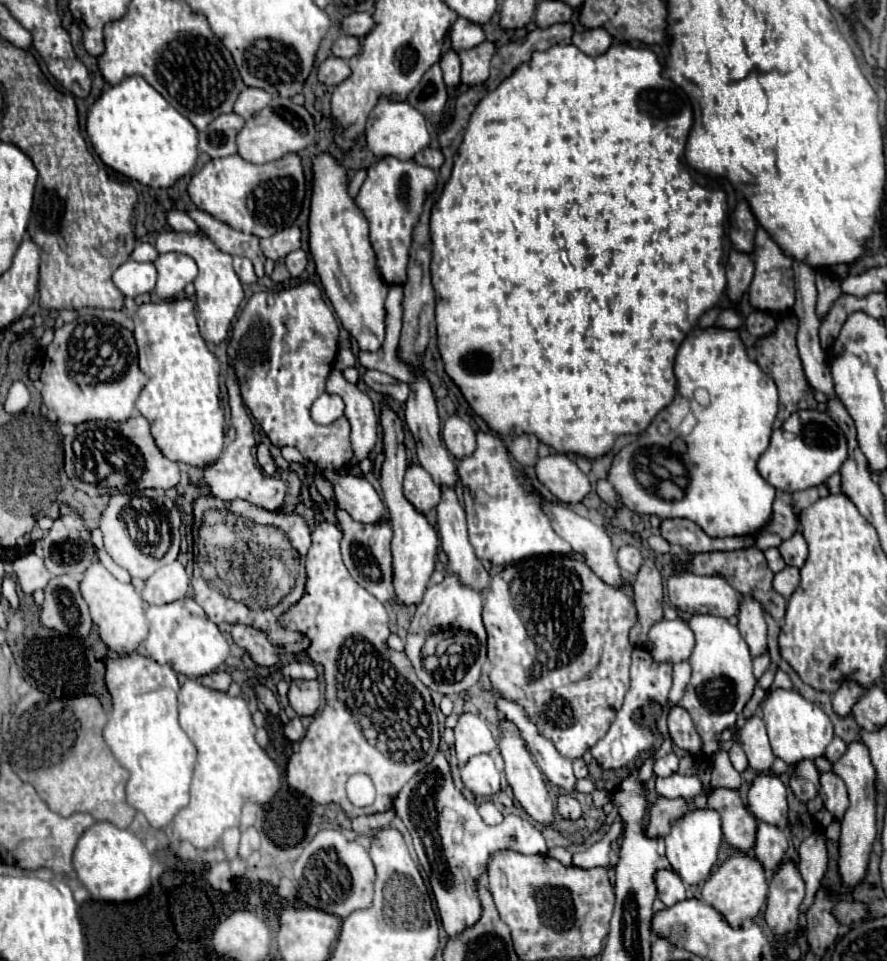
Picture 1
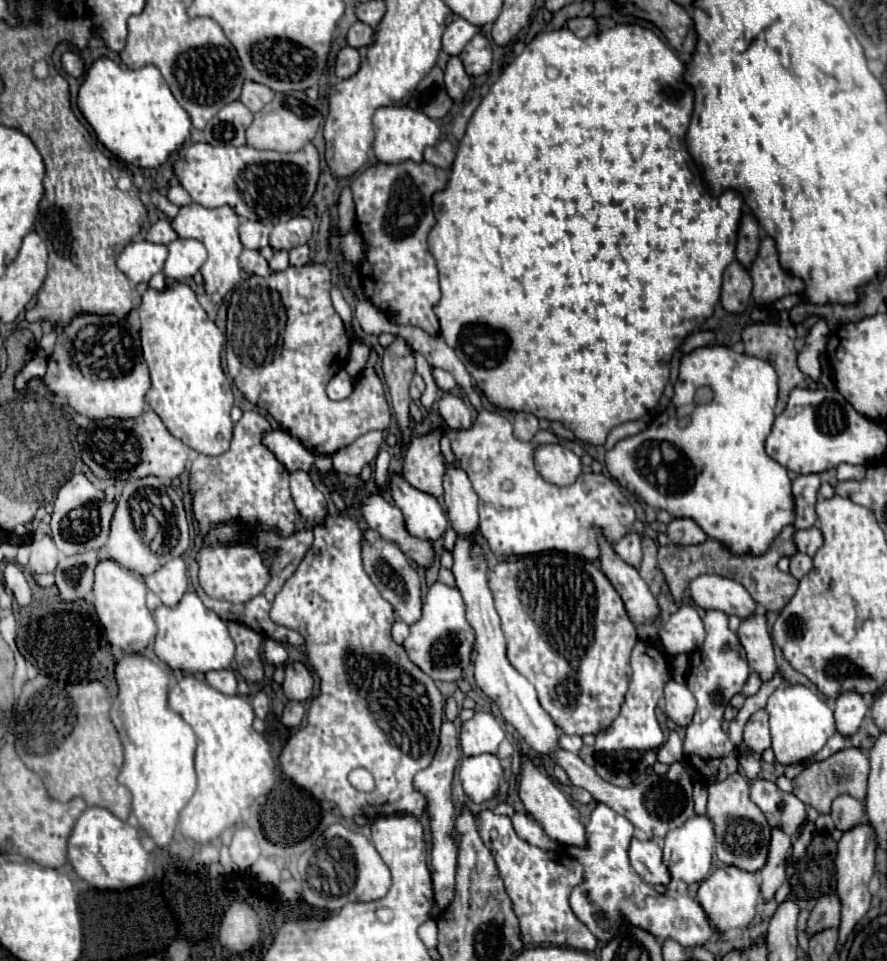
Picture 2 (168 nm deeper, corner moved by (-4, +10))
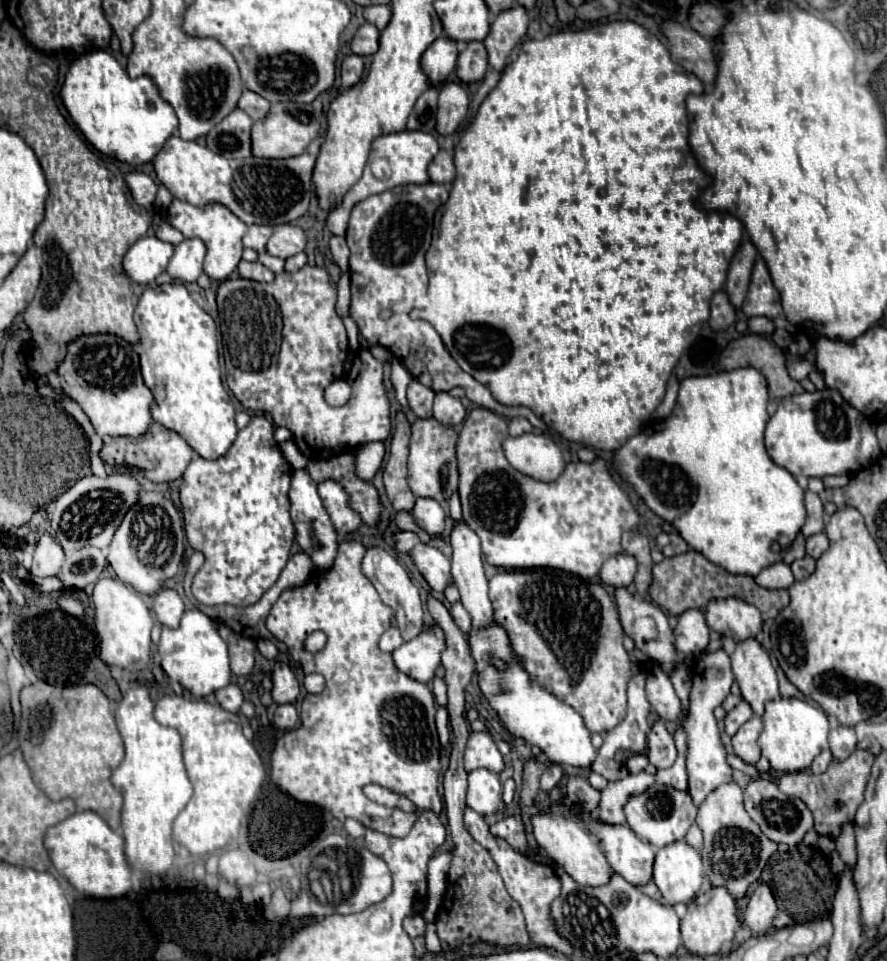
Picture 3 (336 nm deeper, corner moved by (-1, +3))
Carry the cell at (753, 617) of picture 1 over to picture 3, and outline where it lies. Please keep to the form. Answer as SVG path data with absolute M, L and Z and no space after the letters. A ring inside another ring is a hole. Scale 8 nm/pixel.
M756 639L738 643L732 655L732 673L740 685L742 699L750 703L754 715L764 715L764 705L778 699L778 679L768 653Z

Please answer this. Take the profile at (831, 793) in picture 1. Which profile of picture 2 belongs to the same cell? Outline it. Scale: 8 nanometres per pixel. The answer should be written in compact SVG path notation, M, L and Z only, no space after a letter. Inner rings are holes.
M839 794L833 800L833 808L831 808L831 818L835 822L835 826L839 830L849 830L855 824L865 820L865 812L863 812L863 804L859 800L855 800L853 796L847 794Z

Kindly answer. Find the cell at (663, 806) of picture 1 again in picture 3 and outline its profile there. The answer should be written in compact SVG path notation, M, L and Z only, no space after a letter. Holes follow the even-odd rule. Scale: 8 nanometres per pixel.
M654 783L642 795L632 797L626 803L624 813L626 813L626 821L628 821L630 829L640 839L644 839L656 847L664 847L668 843L682 841L686 837L690 825L696 819L696 807L694 807L688 791L678 791L674 787L666 787L666 785L658 785L658 783Z

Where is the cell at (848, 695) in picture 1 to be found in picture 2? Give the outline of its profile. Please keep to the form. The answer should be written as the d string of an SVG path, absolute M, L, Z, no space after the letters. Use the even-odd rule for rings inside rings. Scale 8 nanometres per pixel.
M855 690L849 692L841 692L833 704L835 708L835 722L837 722L837 730L843 736L849 736L853 732L857 732L857 728L861 726L863 716L867 714L867 704L863 700L863 696Z

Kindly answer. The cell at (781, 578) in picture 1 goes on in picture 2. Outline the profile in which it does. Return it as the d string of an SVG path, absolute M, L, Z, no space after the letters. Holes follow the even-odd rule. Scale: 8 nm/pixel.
M797 552L795 556L791 556L791 568L789 568L789 572L791 572L797 580L801 580L811 568L813 568L813 562L811 562L811 558L809 558L807 554Z

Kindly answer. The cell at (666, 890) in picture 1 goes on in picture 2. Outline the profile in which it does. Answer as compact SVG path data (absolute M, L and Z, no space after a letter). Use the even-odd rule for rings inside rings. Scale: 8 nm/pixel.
M633 838L629 846L629 862L647 884L667 886L671 882L671 872L667 872L667 866L663 864L663 850L653 840L639 842Z

